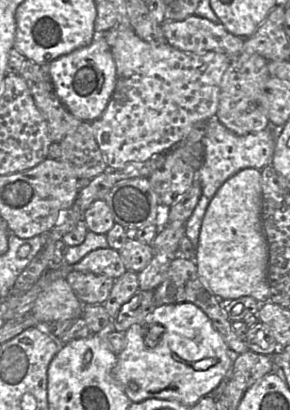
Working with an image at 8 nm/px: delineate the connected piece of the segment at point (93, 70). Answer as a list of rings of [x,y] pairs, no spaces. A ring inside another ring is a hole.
[[[96,33],[92,42],[60,56],[48,65],[56,95],[67,110],[81,121],[92,122],[106,109],[116,87],[117,70],[103,33]]]

